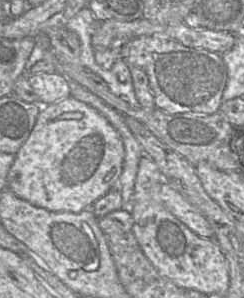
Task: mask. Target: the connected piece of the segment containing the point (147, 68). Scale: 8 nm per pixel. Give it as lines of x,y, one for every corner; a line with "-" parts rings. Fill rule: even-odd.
140,36
129,40
124,61
143,70
148,77
155,107
168,113
219,111
227,84
227,69
221,55
202,48
191,48
157,36

